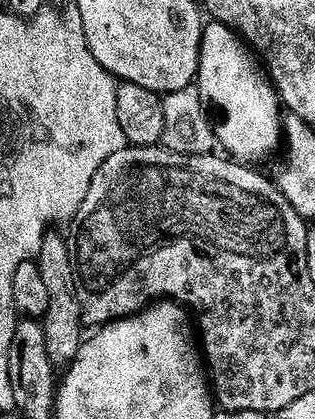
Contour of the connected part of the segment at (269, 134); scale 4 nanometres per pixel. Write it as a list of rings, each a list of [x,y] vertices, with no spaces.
[[[217,20],[203,27],[197,88],[204,102],[215,104],[223,112],[223,126],[220,129],[218,126],[217,141],[219,137],[236,162],[255,163],[251,161],[263,161],[278,149],[280,152],[285,137],[285,113],[275,92],[275,82],[251,46],[235,30]]]

